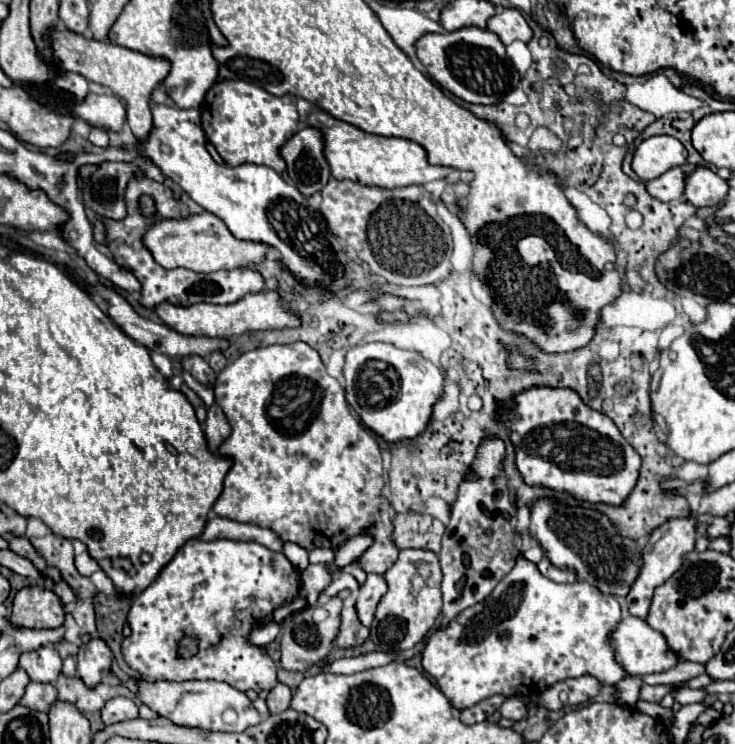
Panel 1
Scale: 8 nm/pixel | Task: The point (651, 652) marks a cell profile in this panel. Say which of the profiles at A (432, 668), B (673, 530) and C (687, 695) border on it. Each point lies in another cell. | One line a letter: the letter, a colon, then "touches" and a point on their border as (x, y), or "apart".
A: touches (615, 649)
B: touches (636, 616)
C: apart

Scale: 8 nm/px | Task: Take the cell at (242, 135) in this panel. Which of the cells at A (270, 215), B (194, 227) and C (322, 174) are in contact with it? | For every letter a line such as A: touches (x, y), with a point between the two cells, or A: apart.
A: touches (255, 163)
B: apart
C: touches (283, 147)

